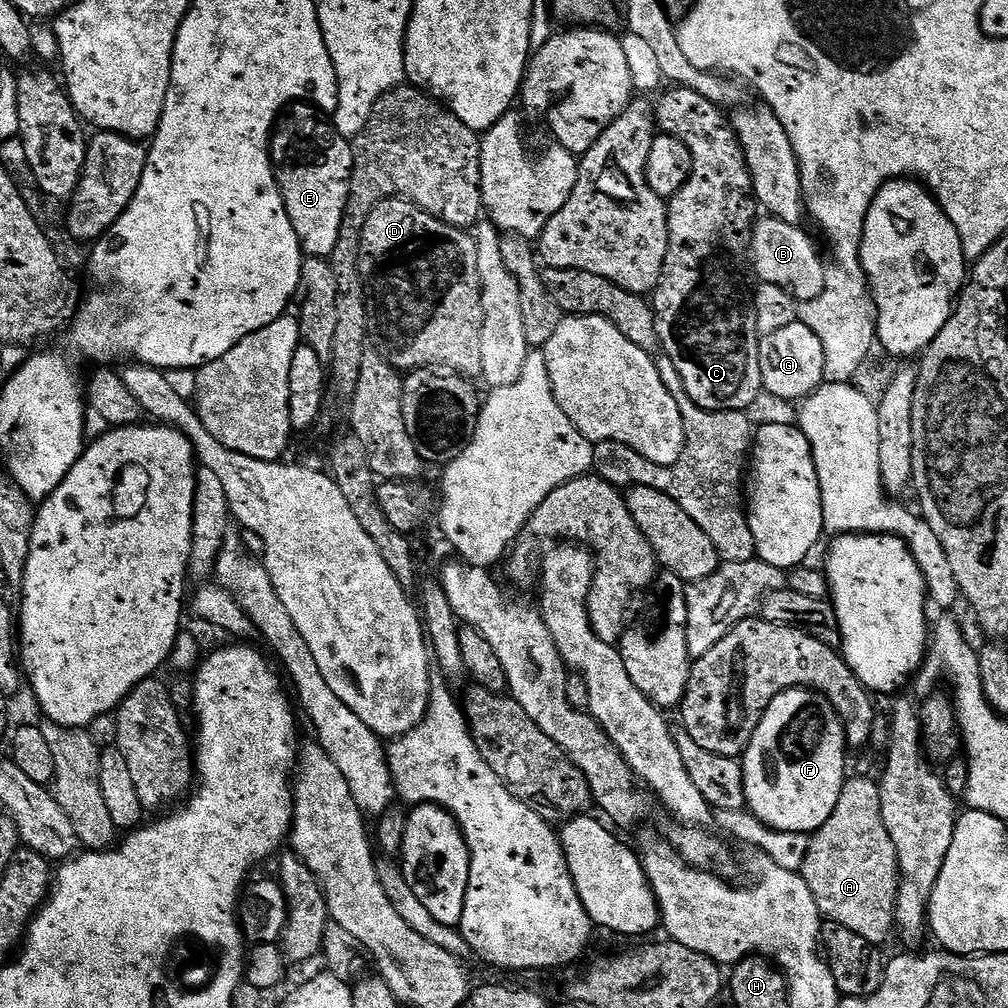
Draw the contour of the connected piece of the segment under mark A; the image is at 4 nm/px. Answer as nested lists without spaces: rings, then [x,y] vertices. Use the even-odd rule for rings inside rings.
[[[861,774],[845,779],[834,814],[826,818],[817,832],[811,833],[802,875],[825,921],[846,926],[846,930],[854,930],[854,934],[866,938],[866,942],[880,946],[894,932],[896,895],[900,893],[900,863],[896,860],[894,842],[886,830],[886,822],[882,822],[879,783],[875,779],[867,780],[866,776]]]

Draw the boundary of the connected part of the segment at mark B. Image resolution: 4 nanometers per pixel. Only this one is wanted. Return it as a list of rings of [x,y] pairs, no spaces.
[[[765,215],[752,225],[752,246],[750,249],[750,268],[760,275],[766,284],[782,286],[798,302],[814,299],[824,283],[824,272],[816,257],[812,240],[803,232],[803,227],[787,224],[774,216]]]

